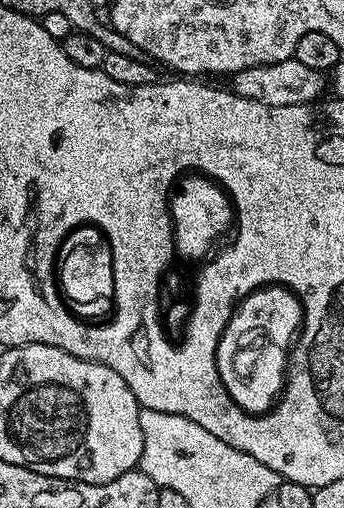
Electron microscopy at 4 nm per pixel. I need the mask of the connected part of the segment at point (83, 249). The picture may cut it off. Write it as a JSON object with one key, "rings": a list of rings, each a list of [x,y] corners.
{"rings":[[[77,220],[77,224],[69,224],[69,228],[61,232],[61,240],[57,240],[57,248],[53,248],[53,260],[49,260],[49,284],[53,284],[53,296],[57,296],[57,304],[65,308],[65,316],[69,316],[73,324],[81,324],[81,328],[113,328],[113,324],[117,324],[119,302],[113,236],[109,236],[109,228],[105,228],[101,220]]]}

